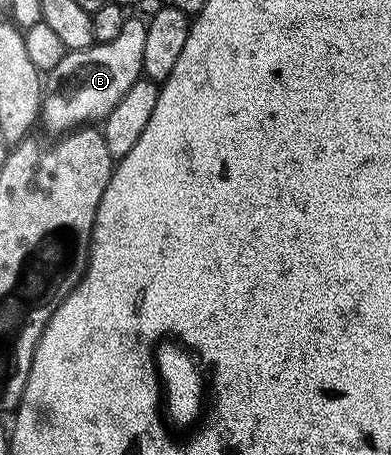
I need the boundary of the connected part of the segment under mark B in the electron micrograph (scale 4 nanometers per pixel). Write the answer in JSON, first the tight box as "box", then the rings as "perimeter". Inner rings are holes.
{"box":[45,16,147,131],"perimeter":[[[128,16],[121,35],[109,43],[96,43],[87,49],[64,52],[58,72],[65,76],[75,76],[75,82],[67,89],[63,101],[55,97],[46,102],[45,117],[51,120],[55,129],[71,131],[84,123],[95,123],[106,117],[110,109],[129,91],[134,81],[140,80],[143,73],[143,56],[145,55],[145,35],[147,21],[144,18]],[[96,120],[96,121],[95,121]]]}

